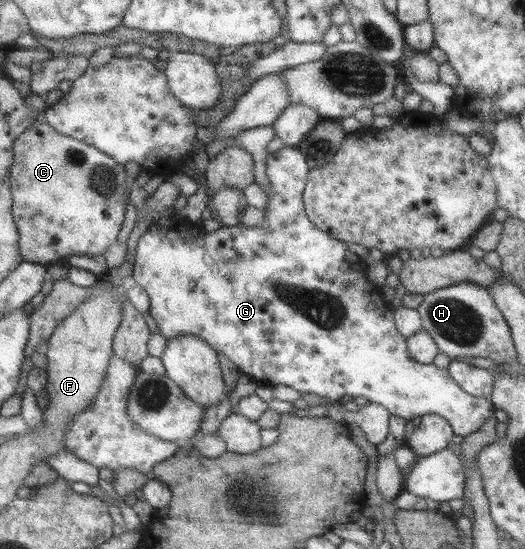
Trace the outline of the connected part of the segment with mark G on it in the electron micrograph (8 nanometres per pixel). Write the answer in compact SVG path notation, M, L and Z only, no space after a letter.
M282 147L266 157L266 175L268 176L269 189L268 204L265 207L264 222L258 227L220 226L215 232L198 231L198 237L187 237L184 225L176 225L176 216L170 218L159 218L154 220L146 231L142 233L137 241L133 270L131 276L149 297L149 308L147 312L154 319L158 326L158 334L164 339L172 339L179 335L195 335L203 339L216 354L222 353L230 360L244 375L247 375L258 384L268 385L285 385L291 387L300 393L314 393L320 397L326 397L332 401L339 400L343 395L349 395L352 398L365 397L369 402L383 405L390 414L399 415L406 421L420 417L427 413L435 413L443 417L452 428L456 435L465 436L474 433L484 422L495 407L491 401L485 397L474 397L468 395L461 387L448 375L444 368L434 366L434 364L418 364L408 358L407 346L404 337L402 337L395 328L393 322L393 309L382 300L380 288L370 284L367 278L368 265L364 259L358 255L346 250L346 243L338 241L333 237L318 229L306 217L301 195L305 188L305 181L309 172L309 167L304 155L300 154L296 147Z

